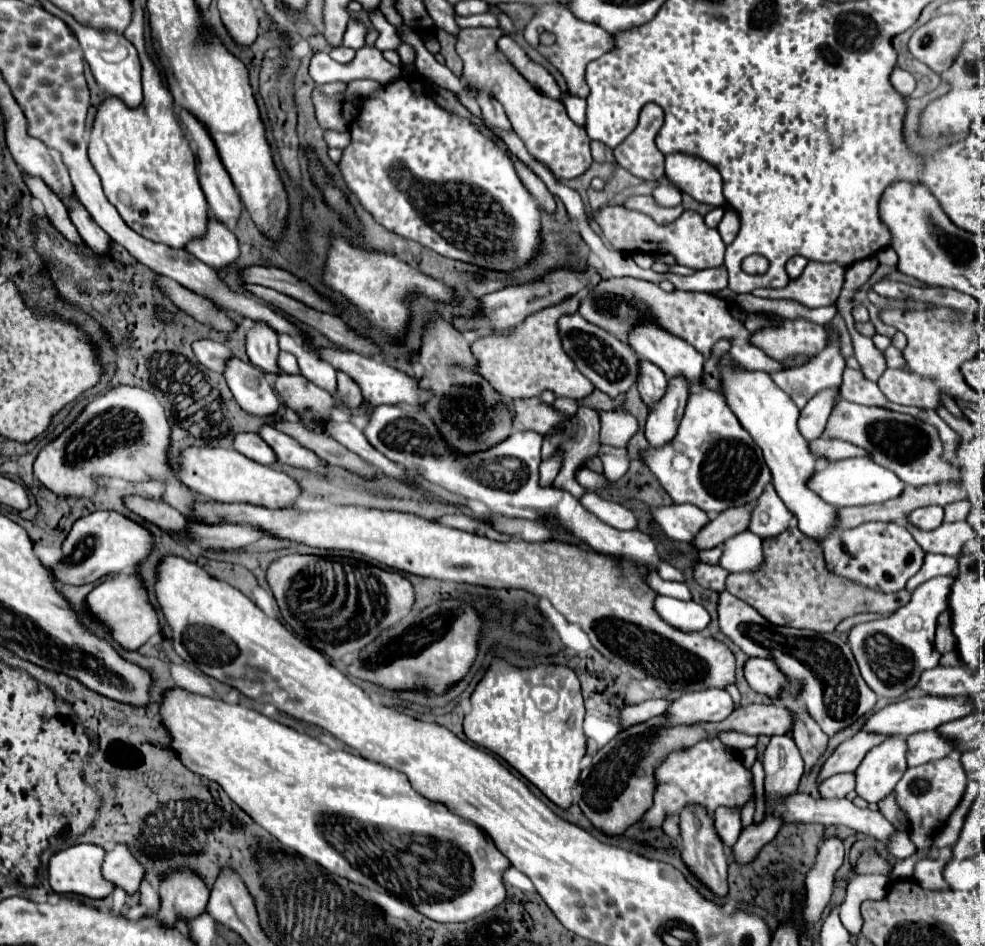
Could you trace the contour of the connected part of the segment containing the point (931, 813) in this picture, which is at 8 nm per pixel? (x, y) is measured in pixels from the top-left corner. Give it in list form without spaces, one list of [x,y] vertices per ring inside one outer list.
[[[950,756],[938,762],[928,762],[928,764],[907,768],[900,782],[896,784],[894,794],[896,794],[898,806],[906,814],[910,832],[914,834],[920,832],[922,836],[936,836],[944,828],[948,816],[954,812],[958,802],[962,800],[966,782],[968,778],[962,766],[958,764],[956,758],[950,758]]]

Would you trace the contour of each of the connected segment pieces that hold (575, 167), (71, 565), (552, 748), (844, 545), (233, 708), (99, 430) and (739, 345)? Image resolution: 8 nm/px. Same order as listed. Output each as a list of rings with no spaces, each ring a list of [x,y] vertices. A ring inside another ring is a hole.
[[[466,28],[458,32],[456,52],[464,62],[462,78],[466,78],[470,84],[468,90],[486,90],[500,104],[504,104],[506,116],[528,152],[546,164],[558,180],[576,178],[592,164],[590,138],[586,136],[586,130],[568,118],[562,100],[552,100],[544,94],[538,94],[538,90],[534,90],[528,80],[510,64],[510,60],[498,52],[496,40],[500,36],[500,28]]]
[[[114,510],[92,512],[72,526],[70,534],[62,542],[64,558],[60,564],[50,568],[50,572],[58,582],[70,586],[92,584],[110,572],[136,572],[140,560],[148,556],[152,542],[152,534],[130,518],[124,518]]]
[[[494,660],[470,696],[470,702],[472,712],[464,718],[466,738],[504,758],[558,808],[570,808],[572,788],[580,776],[580,760],[586,754],[586,736],[582,730],[584,702],[576,674],[566,666],[520,670],[502,660]],[[536,686],[554,690],[556,700],[536,704],[532,700],[532,688]],[[544,706],[550,710],[542,710]]]
[[[866,522],[862,526],[834,532],[822,540],[826,568],[830,574],[852,580],[876,592],[904,590],[906,582],[920,570],[924,552],[906,526],[894,522]]]
[[[172,688],[172,690],[168,690],[164,694],[164,698],[160,702],[160,708],[158,708],[158,718],[160,718],[160,726],[170,736],[170,750],[180,758],[180,762],[188,770],[216,782],[230,796],[230,800],[234,804],[238,804],[252,820],[256,820],[262,828],[266,828],[274,838],[278,838],[284,846],[296,850],[298,854],[322,864],[328,872],[334,872],[334,874],[338,874],[342,878],[358,882],[358,884],[362,884],[366,888],[372,888],[376,892],[394,896],[396,900],[404,900],[404,902],[412,904],[422,916],[426,916],[426,918],[430,918],[434,922],[466,922],[466,920],[472,920],[472,918],[492,910],[500,902],[504,902],[506,890],[504,890],[504,884],[502,884],[502,872],[504,872],[504,868],[510,866],[506,856],[502,856],[502,852],[498,852],[498,848],[494,846],[490,836],[486,836],[486,832],[478,832],[476,824],[452,814],[442,804],[420,796],[410,786],[408,778],[402,772],[392,770],[388,766],[380,766],[376,762],[370,762],[370,760],[366,760],[362,756],[354,756],[354,754],[344,752],[344,750],[332,750],[326,744],[318,742],[316,738],[312,738],[308,734],[302,734],[302,732],[296,732],[296,730],[292,730],[292,728],[288,728],[288,726],[284,726],[284,724],[280,724],[276,720],[270,720],[270,718],[266,718],[264,714],[260,714],[256,710],[244,708],[240,704],[228,704],[224,700],[214,700],[214,698],[208,698],[208,696],[192,694],[192,692],[182,690],[182,688]]]
[[[116,386],[92,400],[56,440],[38,452],[34,474],[48,490],[64,496],[92,496],[98,488],[92,474],[116,476],[128,482],[164,480],[166,494],[162,500],[186,514],[186,500],[196,500],[198,496],[172,476],[172,468],[166,462],[168,442],[170,426],[156,396],[142,388]]]
[[[610,278],[608,282],[596,284],[588,292],[588,296],[582,300],[578,312],[584,320],[588,320],[588,322],[592,322],[592,324],[608,330],[610,334],[616,334],[616,336],[628,336],[630,328],[634,328],[634,324],[642,322],[642,318],[650,318],[650,312],[652,312],[654,322],[658,322],[660,326],[664,326],[672,334],[680,336],[682,340],[690,342],[704,356],[710,354],[712,346],[720,338],[728,338],[732,342],[732,356],[742,368],[764,370],[768,374],[782,370],[782,366],[776,360],[770,360],[760,348],[754,348],[752,344],[748,344],[750,332],[738,320],[734,320],[730,316],[728,304],[724,300],[712,296],[711,293],[682,292],[682,290],[664,292],[654,282],[634,280],[634,278],[622,278],[622,280]]]

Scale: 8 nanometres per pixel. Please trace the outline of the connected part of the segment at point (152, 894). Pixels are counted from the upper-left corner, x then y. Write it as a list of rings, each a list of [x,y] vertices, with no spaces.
[[[148,882],[140,884],[140,906],[146,908],[144,916],[156,916],[158,912],[158,892]]]

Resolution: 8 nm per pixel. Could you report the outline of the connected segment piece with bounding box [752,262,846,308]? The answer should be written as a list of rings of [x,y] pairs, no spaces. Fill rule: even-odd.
[[[810,262],[798,280],[792,280],[786,288],[758,288],[752,292],[760,298],[772,300],[794,300],[806,308],[820,308],[838,300],[844,268],[838,264],[814,264]]]

